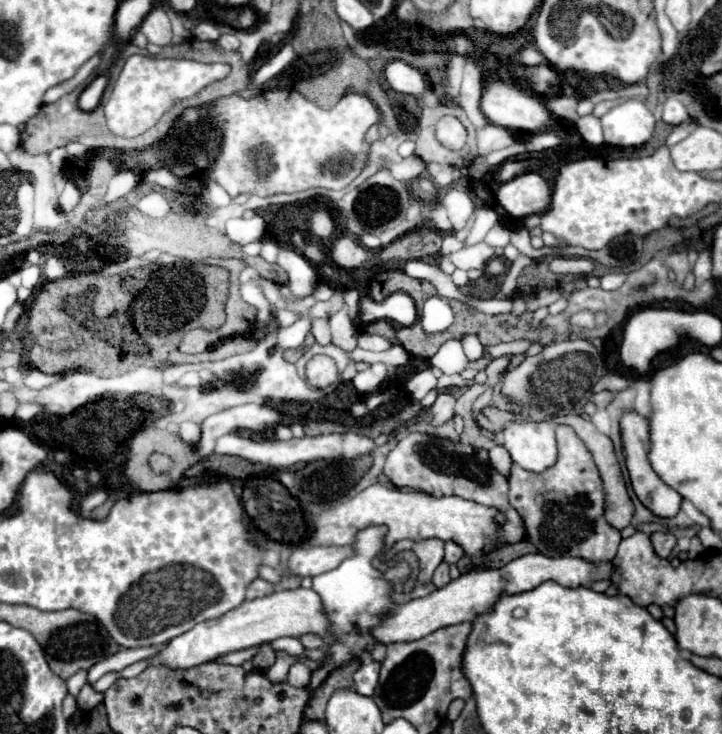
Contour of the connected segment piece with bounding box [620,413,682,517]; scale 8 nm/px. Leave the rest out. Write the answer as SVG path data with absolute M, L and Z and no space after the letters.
M626 413L620 421L620 429L622 429L622 445L624 445L624 455L626 455L626 467L630 473L630 483L634 493L638 495L638 499L642 501L642 505L646 509L650 509L656 517L674 517L680 511L682 505L682 497L680 493L676 493L672 487L668 487L652 469L650 461L648 461L648 421L644 417L640 417L638 413Z

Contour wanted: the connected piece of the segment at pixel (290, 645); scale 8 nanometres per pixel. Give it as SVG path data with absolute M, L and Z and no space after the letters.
M292 637L276 639L276 641L272 641L272 643L270 643L270 647L272 647L276 653L278 653L278 651L282 651L282 653L286 653L286 655L294 657L294 659L298 659L298 657L302 657L302 655L304 655L304 645L300 645L300 641L298 641L298 639L292 639Z

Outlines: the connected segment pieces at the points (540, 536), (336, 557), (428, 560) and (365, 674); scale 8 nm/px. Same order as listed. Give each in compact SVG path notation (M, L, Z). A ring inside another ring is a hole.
M568 425L556 427L556 441L558 441L558 461L554 467L546 469L544 473L530 473L530 471L520 469L518 465L512 467L512 473L508 479L510 481L508 501L524 519L524 525L528 531L526 535L538 547L542 555L546 557L582 557L586 561L612 561L616 557L622 537L620 537L620 531L610 529L610 525L604 521L602 479L592 461L592 453L580 441L576 431Z
M300 547L290 555L288 567L294 575L316 577L328 569L336 569L336 565L348 557L352 557L352 547Z
M426 539L420 543L398 541L396 547L410 547L418 555L418 559L420 559L420 571L416 575L418 585L430 583L436 567L440 565L440 561L444 561L444 541L440 541L440 539Z
M366 659L366 661L354 671L354 675L352 675L356 693L370 697L370 695L374 693L376 683L378 683L378 671L380 671L380 663Z

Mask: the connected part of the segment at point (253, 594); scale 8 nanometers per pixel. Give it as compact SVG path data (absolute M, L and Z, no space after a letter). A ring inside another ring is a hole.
M256 579L256 581L250 583L250 587L246 591L246 599L250 601L250 599L256 599L256 597L264 597L268 593L274 593L274 585L264 581L264 579Z

